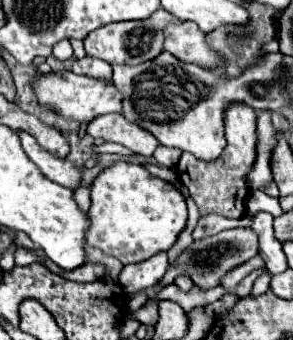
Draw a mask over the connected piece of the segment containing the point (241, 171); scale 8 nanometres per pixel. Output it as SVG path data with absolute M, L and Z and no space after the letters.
M230 105L226 111L226 139L228 147L222 151L222 155L216 161L198 161L190 153L182 153L182 159L176 167L176 173L180 181L188 187L192 199L196 201L200 215L218 213L228 219L240 219L244 209L244 199L250 193L248 187L248 173L254 167L256 161L256 111L242 105Z

